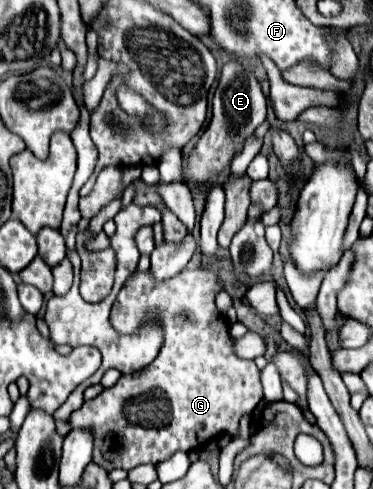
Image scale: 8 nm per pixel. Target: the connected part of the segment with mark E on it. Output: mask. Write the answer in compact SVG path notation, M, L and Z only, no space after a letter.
M234 58L222 66L222 74L212 98L212 108L214 110L210 124L206 126L198 144L190 152L186 174L182 176L184 182L188 178L192 182L212 182L216 174L220 174L224 168L228 170L234 154L242 148L244 140L266 118L266 96L262 94L262 88L248 64Z

